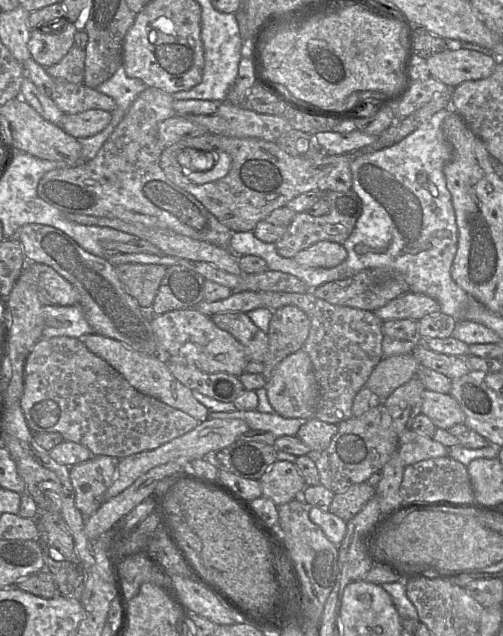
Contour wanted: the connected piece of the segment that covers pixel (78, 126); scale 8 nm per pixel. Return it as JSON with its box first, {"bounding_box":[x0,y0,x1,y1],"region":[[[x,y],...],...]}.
{"bounding_box":[59,109,111,139],"region":[[[89,109],[77,114],[63,114],[59,126],[76,139],[93,136],[111,121],[111,112],[101,109]]]}

